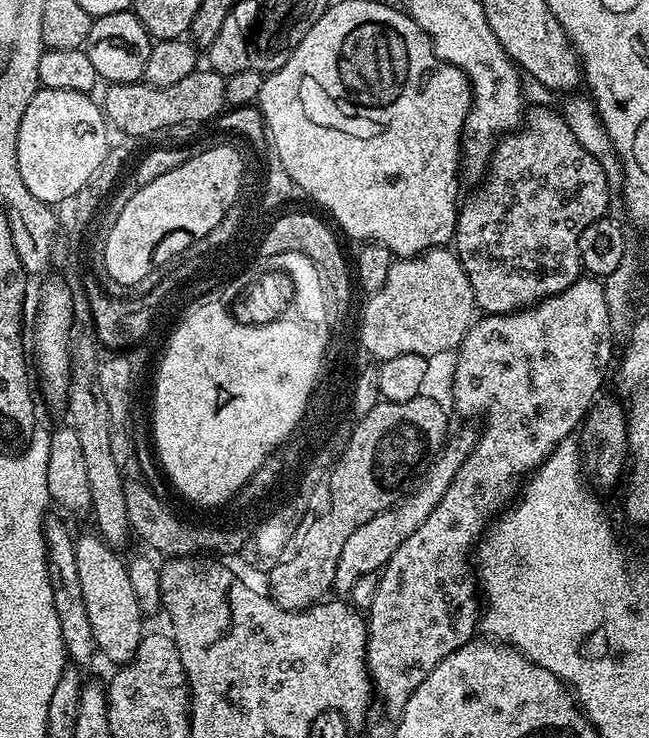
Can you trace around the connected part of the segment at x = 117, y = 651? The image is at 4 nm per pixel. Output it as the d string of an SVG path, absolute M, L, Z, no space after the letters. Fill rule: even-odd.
M89 530L85 536L77 535L75 541L78 578L82 582L82 602L86 602L86 614L90 618L90 630L94 634L94 642L102 656L104 652L106 659L113 660L113 665L127 664L134 658L140 640L146 634L146 627L144 628L143 622L145 621L142 619L138 602L134 598L134 590L130 586L130 574L125 557L120 557L123 555L112 549L102 537L92 530Z

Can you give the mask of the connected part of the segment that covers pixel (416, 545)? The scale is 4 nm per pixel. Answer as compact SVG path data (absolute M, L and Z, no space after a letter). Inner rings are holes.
M581 278L570 286L566 286L566 290L553 296L547 296L545 300L539 300L537 304L530 304L527 308L520 308L516 312L507 312L501 316L481 315L461 342L455 353L455 356L457 355L456 369L452 372L452 400L462 415L484 416L484 432L482 428L477 435L474 450L462 462L458 472L454 474L454 480L450 482L446 494L442 494L442 502L438 502L438 506L434 506L434 510L430 510L430 518L426 518L426 522L422 522L422 526L418 526L418 530L414 530L414 534L410 534L410 538L406 538L406 542L402 542L402 546L398 546L398 550L394 550L394 554L384 565L379 573L380 585L378 594L374 594L374 606L370 606L366 610L368 675L372 677L372 686L378 697L378 704L384 707L385 714L392 716L391 718L400 717L406 702L410 702L410 694L414 694L414 690L418 690L418 686L422 686L426 674L430 674L430 670L434 670L434 666L438 666L438 662L442 662L442 658L454 654L454 650L469 643L477 635L482 615L482 600L478 595L477 581L475 579L468 580L468 568L470 572L470 553L473 551L474 541L481 535L482 529L485 527L484 519L487 518L488 512L497 511L496 513L499 513L505 507L505 505L503 506L504 499L512 491L515 493L521 487L522 478L531 476L539 468L541 462L560 444L561 440L571 437L572 431L575 428L577 431L581 427L582 421L587 417L593 405L597 403L596 395L599 394L600 387L604 384L604 375L607 374L608 363L612 360L612 341L614 341L614 335L611 328L610 311L607 310L604 285L596 278Z

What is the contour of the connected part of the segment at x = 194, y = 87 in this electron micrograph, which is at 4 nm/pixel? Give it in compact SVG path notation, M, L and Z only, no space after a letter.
M197 70L182 78L182 82L174 82L174 86L165 88L156 88L147 82L114 84L102 99L102 111L128 136L152 136L155 132L157 135L163 133L166 126L179 124L203 126L207 120L215 121L225 111L224 81L225 77L219 72Z

